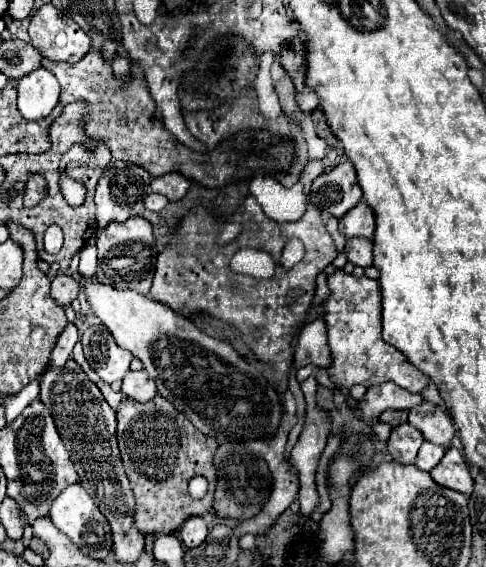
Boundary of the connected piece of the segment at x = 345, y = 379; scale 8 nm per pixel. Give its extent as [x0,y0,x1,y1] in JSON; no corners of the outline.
[323,270,429,392]

